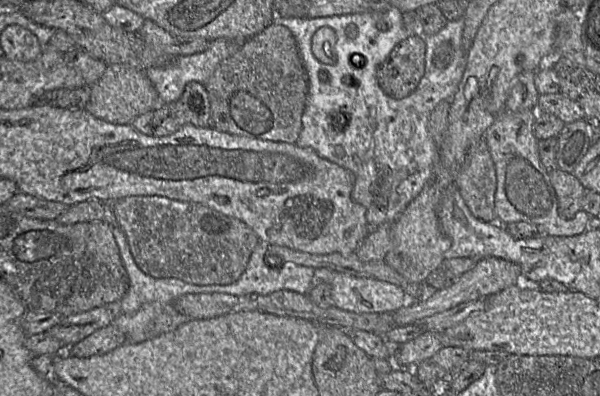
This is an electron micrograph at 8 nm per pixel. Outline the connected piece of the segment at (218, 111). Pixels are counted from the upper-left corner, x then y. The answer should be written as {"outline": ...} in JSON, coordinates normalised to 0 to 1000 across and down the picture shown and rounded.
{"outline":[[[452,61],[415,98],[385,144],[372,152],[340,212],[350,250],[350,313],[363,331],[492,364],[503,328],[503,290],[517,245],[510,177],[485,78],[467,61]]]}

